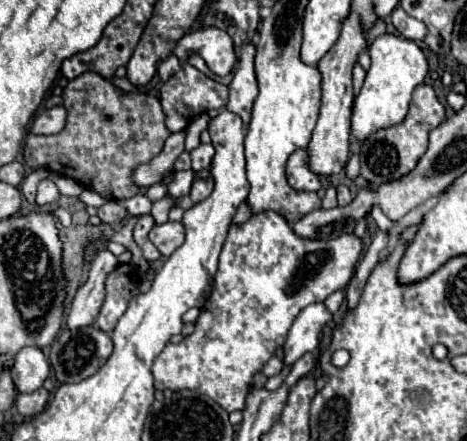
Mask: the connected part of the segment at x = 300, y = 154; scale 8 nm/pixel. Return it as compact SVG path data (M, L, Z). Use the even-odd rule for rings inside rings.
M298 149L290 155L286 163L286 175L294 191L318 191L320 189L320 177L308 169L308 155L304 149Z

